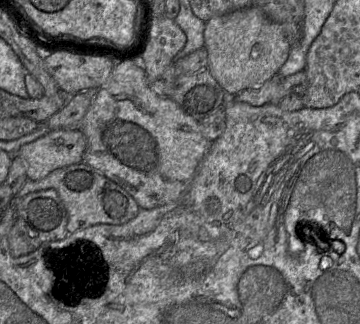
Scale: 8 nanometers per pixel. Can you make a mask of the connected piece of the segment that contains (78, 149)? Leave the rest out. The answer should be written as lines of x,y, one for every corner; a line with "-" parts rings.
50,130
16,154
27,162
27,178
40,180
56,169
83,161
86,137
81,130

